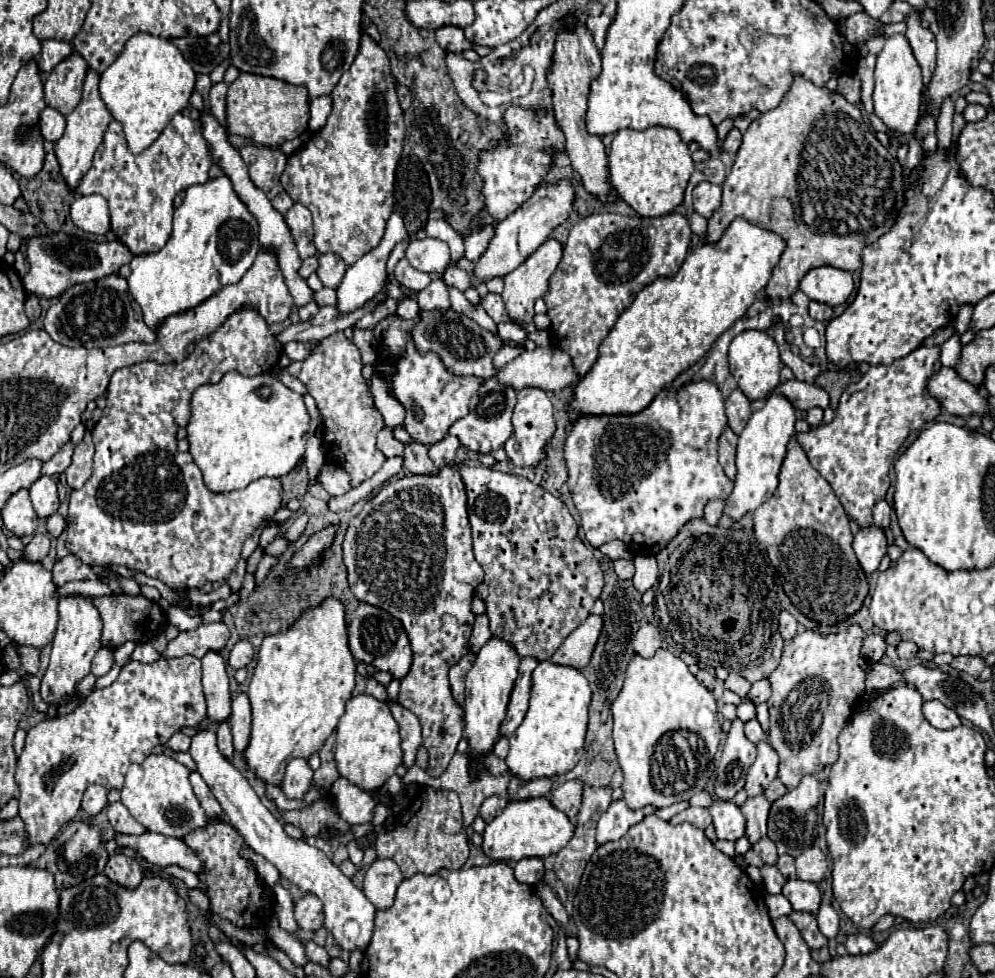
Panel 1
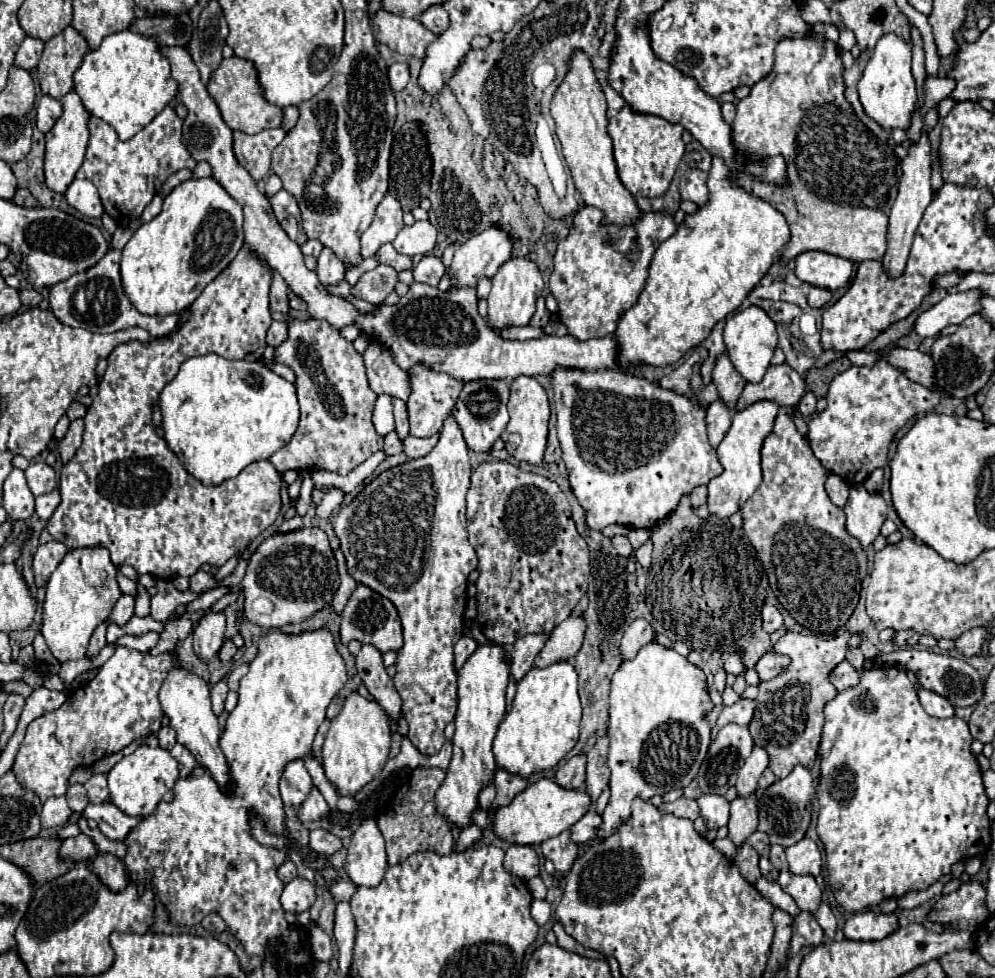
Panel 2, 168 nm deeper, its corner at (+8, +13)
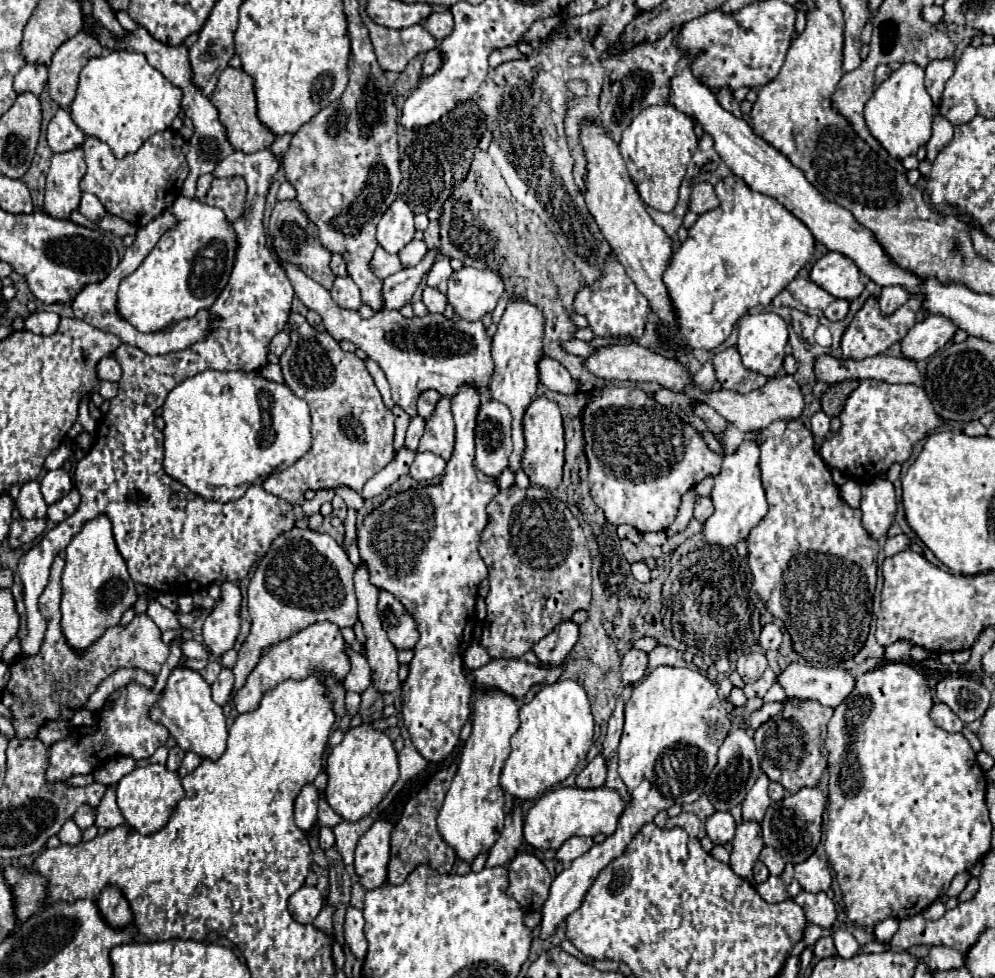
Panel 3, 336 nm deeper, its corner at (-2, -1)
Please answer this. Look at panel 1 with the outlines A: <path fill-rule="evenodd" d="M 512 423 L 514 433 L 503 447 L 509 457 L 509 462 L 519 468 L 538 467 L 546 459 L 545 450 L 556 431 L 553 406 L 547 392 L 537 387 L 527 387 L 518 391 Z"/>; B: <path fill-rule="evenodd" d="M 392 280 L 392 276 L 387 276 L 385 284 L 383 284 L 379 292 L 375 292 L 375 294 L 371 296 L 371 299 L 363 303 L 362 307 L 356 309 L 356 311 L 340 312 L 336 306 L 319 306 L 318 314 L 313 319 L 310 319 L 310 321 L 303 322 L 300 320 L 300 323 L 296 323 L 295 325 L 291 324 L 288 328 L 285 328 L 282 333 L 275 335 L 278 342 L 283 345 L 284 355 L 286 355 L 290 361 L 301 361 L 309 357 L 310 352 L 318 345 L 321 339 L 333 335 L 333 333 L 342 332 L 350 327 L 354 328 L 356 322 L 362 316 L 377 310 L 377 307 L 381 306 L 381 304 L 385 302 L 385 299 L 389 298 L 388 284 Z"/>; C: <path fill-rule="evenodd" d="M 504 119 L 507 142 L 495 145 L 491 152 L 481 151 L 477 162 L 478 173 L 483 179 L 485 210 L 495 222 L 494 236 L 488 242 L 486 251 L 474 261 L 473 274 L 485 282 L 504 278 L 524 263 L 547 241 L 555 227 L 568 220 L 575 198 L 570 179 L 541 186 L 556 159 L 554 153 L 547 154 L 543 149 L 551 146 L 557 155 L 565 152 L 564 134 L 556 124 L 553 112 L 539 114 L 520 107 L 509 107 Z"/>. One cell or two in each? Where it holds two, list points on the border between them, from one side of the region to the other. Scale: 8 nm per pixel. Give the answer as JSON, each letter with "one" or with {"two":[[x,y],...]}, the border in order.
{"A":"one","B":{"two":[[317,342],[290,340],[283,345]]},"C":{"two":[[540,185],[526,200],[495,223]]}}

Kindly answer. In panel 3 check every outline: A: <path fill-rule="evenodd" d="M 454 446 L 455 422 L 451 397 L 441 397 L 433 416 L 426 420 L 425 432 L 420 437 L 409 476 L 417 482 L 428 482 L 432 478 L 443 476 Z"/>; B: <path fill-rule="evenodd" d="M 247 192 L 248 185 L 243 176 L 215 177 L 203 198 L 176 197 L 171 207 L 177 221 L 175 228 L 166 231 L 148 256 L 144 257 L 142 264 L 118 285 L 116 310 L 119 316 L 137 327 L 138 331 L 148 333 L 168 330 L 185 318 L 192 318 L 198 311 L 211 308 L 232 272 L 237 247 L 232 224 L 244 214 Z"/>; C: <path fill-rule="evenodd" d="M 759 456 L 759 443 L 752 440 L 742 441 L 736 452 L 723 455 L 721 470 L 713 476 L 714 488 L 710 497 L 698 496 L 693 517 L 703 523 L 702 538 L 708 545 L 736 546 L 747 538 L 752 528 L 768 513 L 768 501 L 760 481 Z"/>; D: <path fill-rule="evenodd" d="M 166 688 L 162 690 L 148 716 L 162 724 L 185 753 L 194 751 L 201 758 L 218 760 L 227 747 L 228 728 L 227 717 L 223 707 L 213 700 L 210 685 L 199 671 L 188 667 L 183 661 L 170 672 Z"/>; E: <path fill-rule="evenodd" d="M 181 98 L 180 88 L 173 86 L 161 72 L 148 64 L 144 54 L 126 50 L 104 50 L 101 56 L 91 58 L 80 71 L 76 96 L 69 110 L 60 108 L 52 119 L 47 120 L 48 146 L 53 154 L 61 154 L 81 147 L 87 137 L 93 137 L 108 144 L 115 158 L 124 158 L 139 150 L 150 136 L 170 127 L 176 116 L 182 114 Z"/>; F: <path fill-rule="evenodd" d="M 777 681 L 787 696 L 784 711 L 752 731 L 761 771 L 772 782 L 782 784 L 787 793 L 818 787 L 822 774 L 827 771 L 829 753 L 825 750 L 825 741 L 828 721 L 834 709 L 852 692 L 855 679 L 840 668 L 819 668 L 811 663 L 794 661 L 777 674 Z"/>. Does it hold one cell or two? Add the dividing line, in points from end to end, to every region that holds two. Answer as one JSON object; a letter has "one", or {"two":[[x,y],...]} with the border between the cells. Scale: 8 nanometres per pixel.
{"A":{"two":[[417,453],[431,451],[446,463]]},"B":{"two":[[198,200],[217,207],[231,224]]},"C":{"two":[[709,497],[713,505],[713,511],[702,522]]},"D":"one","E":{"two":[[69,110],[71,120],[87,136]]},"F":{"two":[[787,699],[792,697],[813,699],[833,709]]}}

